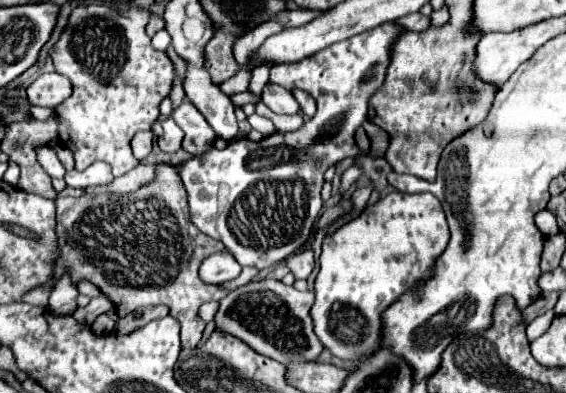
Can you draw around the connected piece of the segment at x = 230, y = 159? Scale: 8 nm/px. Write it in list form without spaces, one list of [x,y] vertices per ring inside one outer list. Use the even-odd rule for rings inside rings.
[[[384,22],[384,24],[372,28],[372,30],[364,32],[364,34],[358,34],[358,36],[354,36],[354,38],[348,38],[348,40],[344,40],[344,42],[338,42],[338,44],[334,44],[334,46],[328,46],[328,48],[324,48],[324,50],[320,50],[320,52],[316,52],[316,54],[312,54],[312,56],[308,56],[308,58],[304,58],[304,60],[300,60],[300,62],[296,62],[296,64],[272,66],[272,68],[270,68],[270,80],[272,80],[272,82],[276,82],[276,84],[280,84],[280,86],[284,86],[284,88],[288,88],[288,90],[292,90],[292,88],[306,90],[306,92],[316,100],[318,110],[316,110],[314,118],[308,120],[300,130],[284,132],[284,134],[272,134],[272,136],[266,136],[262,142],[252,142],[252,140],[248,140],[248,138],[238,138],[238,140],[232,140],[224,150],[212,148],[212,150],[210,150],[208,154],[204,154],[202,158],[190,158],[190,160],[186,160],[186,162],[180,166],[178,174],[180,174],[180,178],[182,178],[182,182],[184,182],[186,190],[188,190],[188,204],[190,204],[190,214],[192,214],[190,220],[198,226],[198,230],[204,232],[204,234],[208,234],[208,236],[214,238],[214,240],[220,240],[220,242],[226,246],[226,250],[232,252],[234,258],[236,258],[242,266],[252,266],[252,268],[258,268],[258,270],[264,270],[264,268],[270,268],[270,266],[282,262],[288,254],[292,254],[298,246],[302,246],[302,244],[306,242],[308,234],[310,234],[310,228],[312,228],[312,224],[314,224],[314,220],[316,220],[320,208],[322,208],[320,190],[322,190],[324,184],[324,172],[326,172],[330,166],[338,164],[340,160],[344,160],[344,158],[348,158],[348,156],[360,156],[360,154],[362,154],[362,152],[356,148],[356,144],[354,144],[354,132],[356,132],[356,130],[362,126],[362,122],[366,120],[366,110],[368,110],[370,96],[372,96],[376,90],[380,90],[380,86],[384,86],[384,74],[386,74],[386,70],[388,70],[388,62],[392,60],[392,46],[396,44],[396,38],[400,38],[400,34],[404,34],[404,32],[406,32],[404,26],[400,26],[400,24],[396,24],[396,22]],[[282,180],[304,180],[304,184],[282,184]]]

